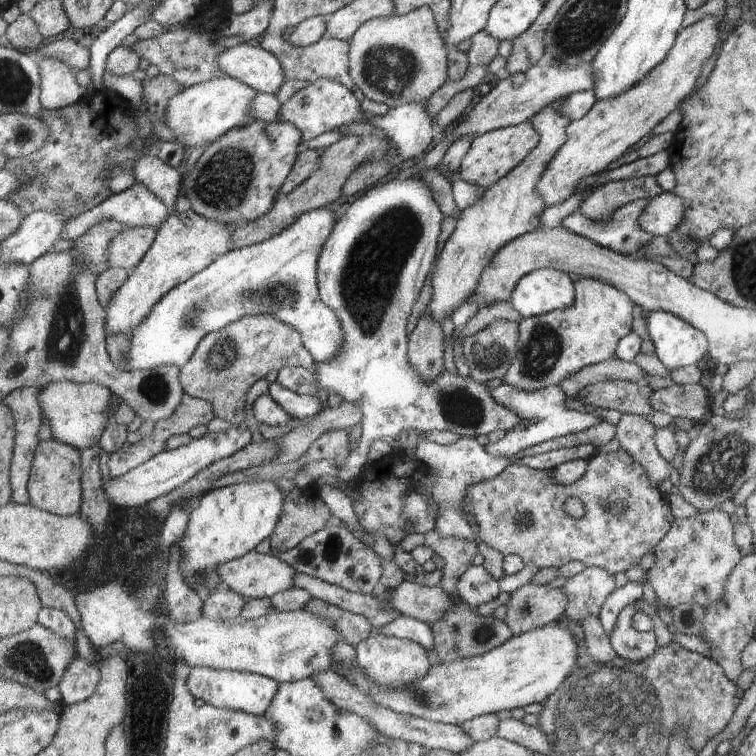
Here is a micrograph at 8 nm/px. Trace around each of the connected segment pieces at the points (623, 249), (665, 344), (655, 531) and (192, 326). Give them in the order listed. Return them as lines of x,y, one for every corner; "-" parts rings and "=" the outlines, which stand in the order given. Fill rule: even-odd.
644,198
644,200
628,202
628,204
625,204
622,208
615,210
607,221
589,219
586,215
583,215
580,210
576,210
562,221
562,226
572,232
572,234
583,236
621,255
626,255
633,259
646,258
644,257
644,250
646,250
646,246
648,246
648,243
652,241
654,236
640,228
638,218
646,206
648,206
650,199
651,198
=
651,311
647,329
658,360
669,371
694,366
706,356
707,336
675,314
=
624,449
616,451
596,451
587,458
588,466
582,478
572,484
557,483
551,470
533,469
526,465
511,463
506,465
498,476
468,485
468,492
463,504
465,513
472,512
479,526
480,540
485,542
502,556
518,555
526,566
539,569
554,567
559,569
570,560
578,560
586,567
600,567
611,575
625,572
628,567
640,565
640,559
647,552
652,552
666,536
671,527
673,516
661,491
654,488
648,480
646,470
-
568,498
578,498
584,504
585,515
579,519
564,511
564,502
-
624,501
624,512
615,517
607,510
607,502
-
520,516
525,516
528,524
520,525
=
316,209
304,214
290,228
273,239
249,247
234,249
219,258
210,268
193,276
188,282
171,290
153,313
133,330
132,348
127,354
128,371
154,369
160,365
185,367
195,356
202,341
209,334
224,330
233,322
252,315
276,315
285,323
295,326
302,334
304,344
315,356
316,362
331,363
339,358
347,342
343,320
339,314
324,302
319,283
319,260
324,245
340,217
330,209

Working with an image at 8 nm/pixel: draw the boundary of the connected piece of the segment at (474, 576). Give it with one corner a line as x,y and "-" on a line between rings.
471,565
459,582
459,593
472,609
495,600
500,594
498,580
495,580
482,565

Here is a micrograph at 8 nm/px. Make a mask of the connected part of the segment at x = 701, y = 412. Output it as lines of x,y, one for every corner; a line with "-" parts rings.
699,383
689,385
672,384
667,389
652,392
649,401
653,409
666,412
674,419
690,419
698,426
704,424
712,413
709,391

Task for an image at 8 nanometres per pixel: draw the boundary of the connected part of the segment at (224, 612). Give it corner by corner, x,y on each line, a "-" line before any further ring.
224,586
205,602
204,612
205,616
211,619
227,621
242,617
247,604
248,599
244,595

